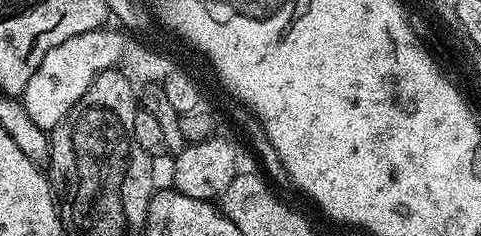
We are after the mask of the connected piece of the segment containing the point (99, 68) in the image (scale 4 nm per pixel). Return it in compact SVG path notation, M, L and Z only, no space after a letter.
M107 27L95 28L93 32L66 38L62 46L54 46L54 50L42 58L42 66L34 70L34 78L26 82L26 90L22 94L26 114L30 114L34 123L46 130L58 127L68 111L83 101L86 90L96 77L115 69L123 61L125 37L108 31Z

